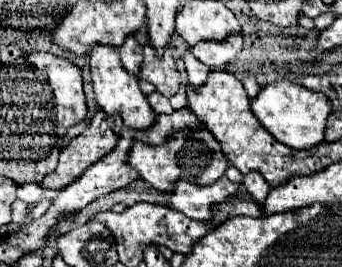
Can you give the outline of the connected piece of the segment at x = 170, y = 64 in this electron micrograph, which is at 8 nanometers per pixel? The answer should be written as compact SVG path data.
M147 42L141 46L141 52L143 52L143 64L139 70L139 78L149 80L163 96L167 98L175 96L181 88L181 74L171 56L171 48L167 46L163 54L155 54L155 50L151 50L151 44Z

